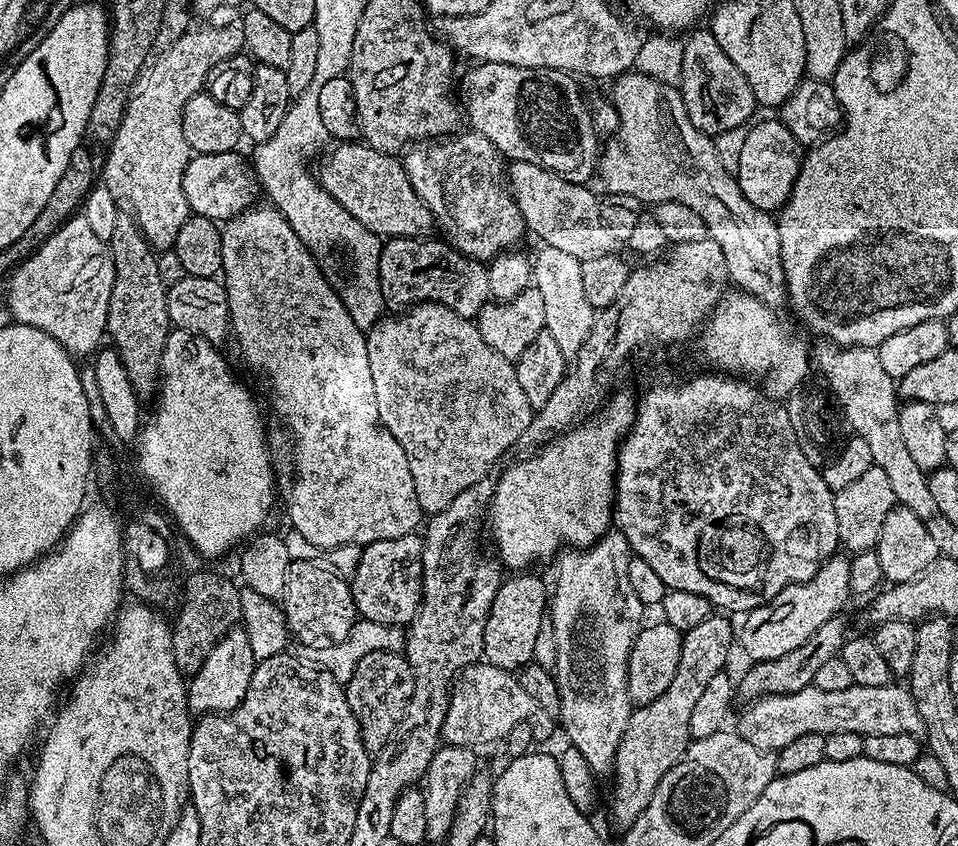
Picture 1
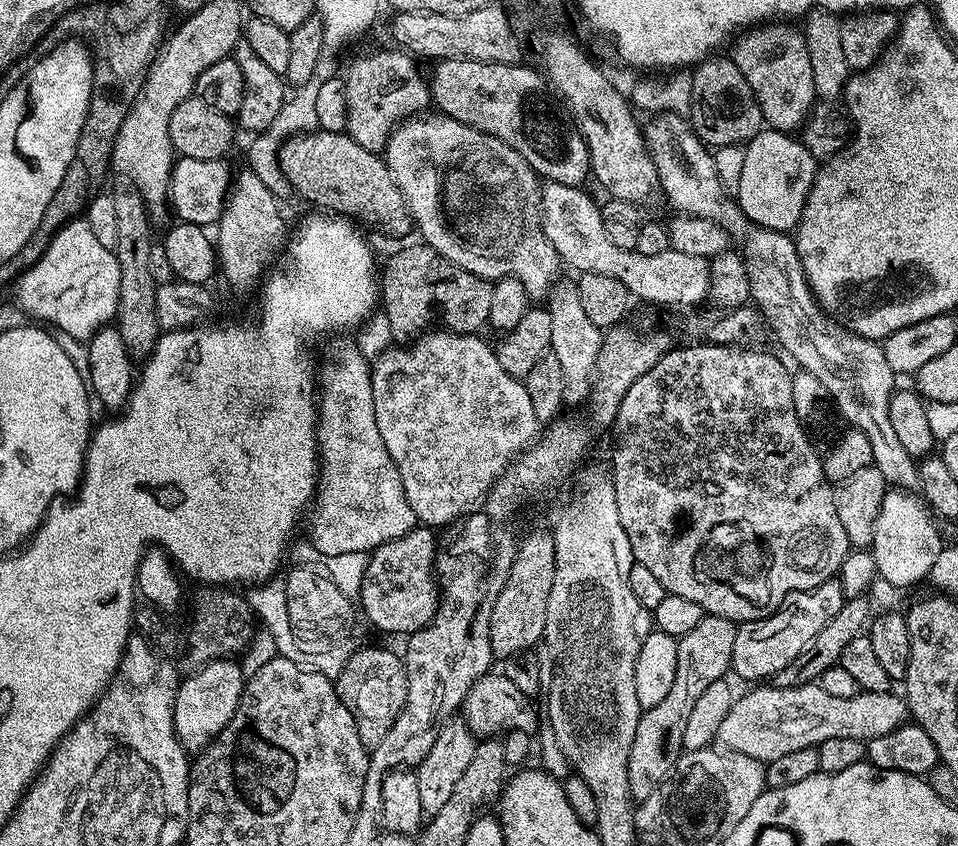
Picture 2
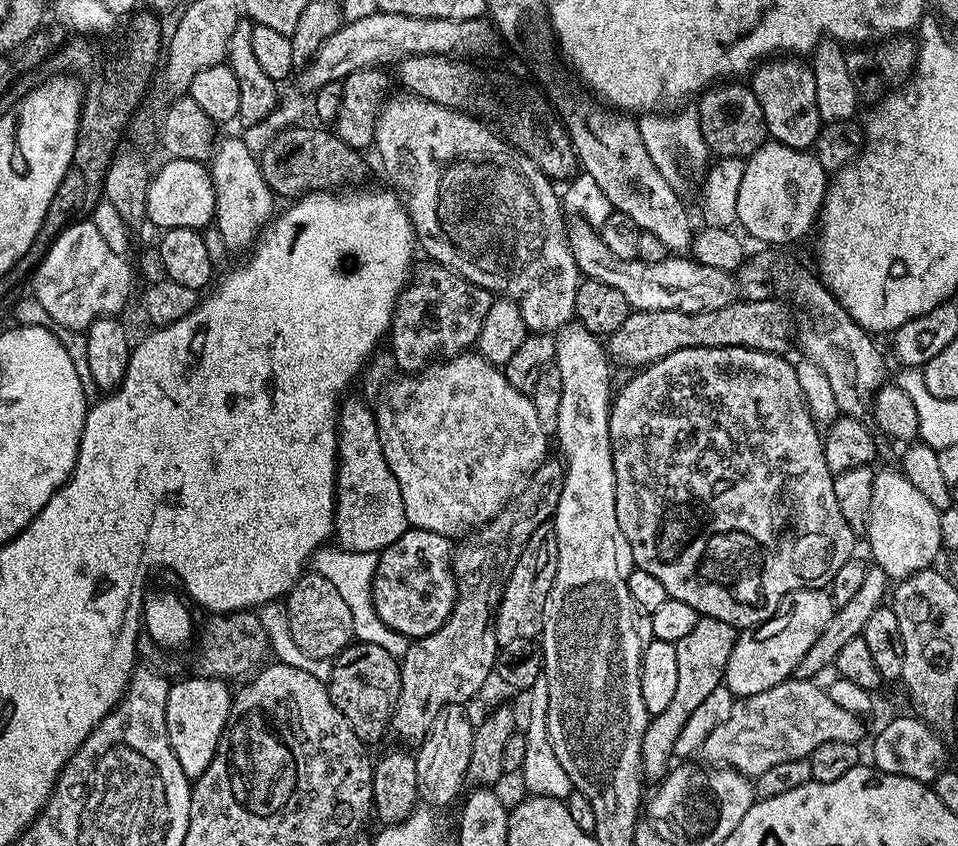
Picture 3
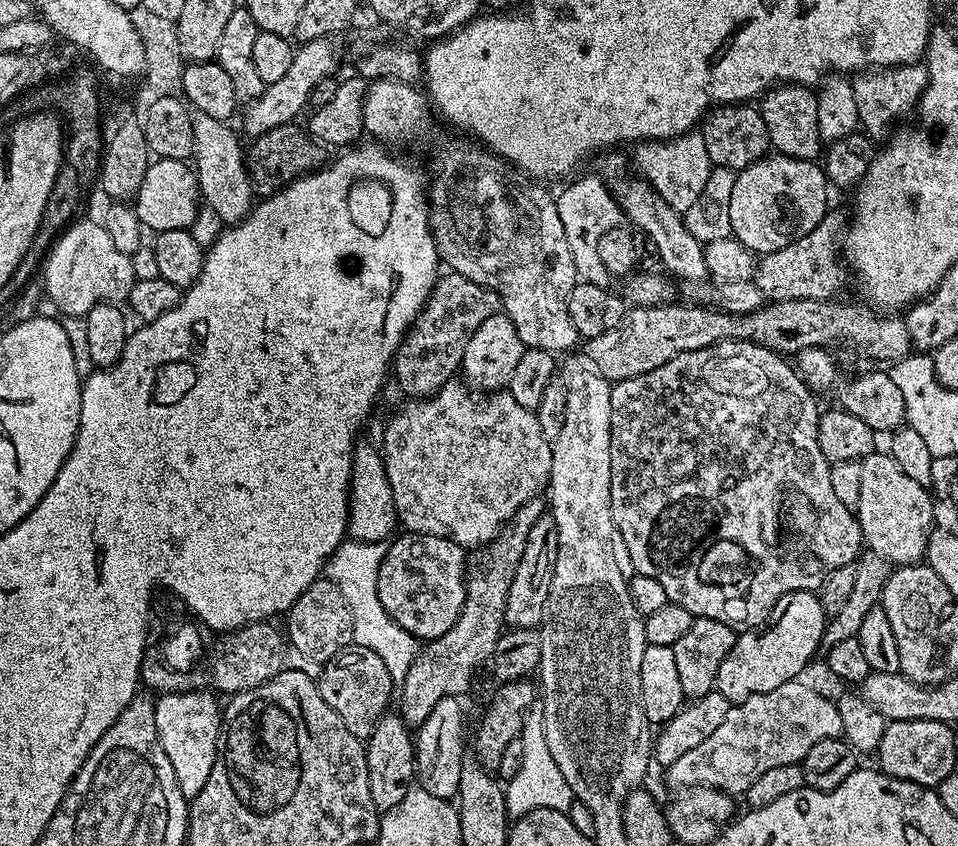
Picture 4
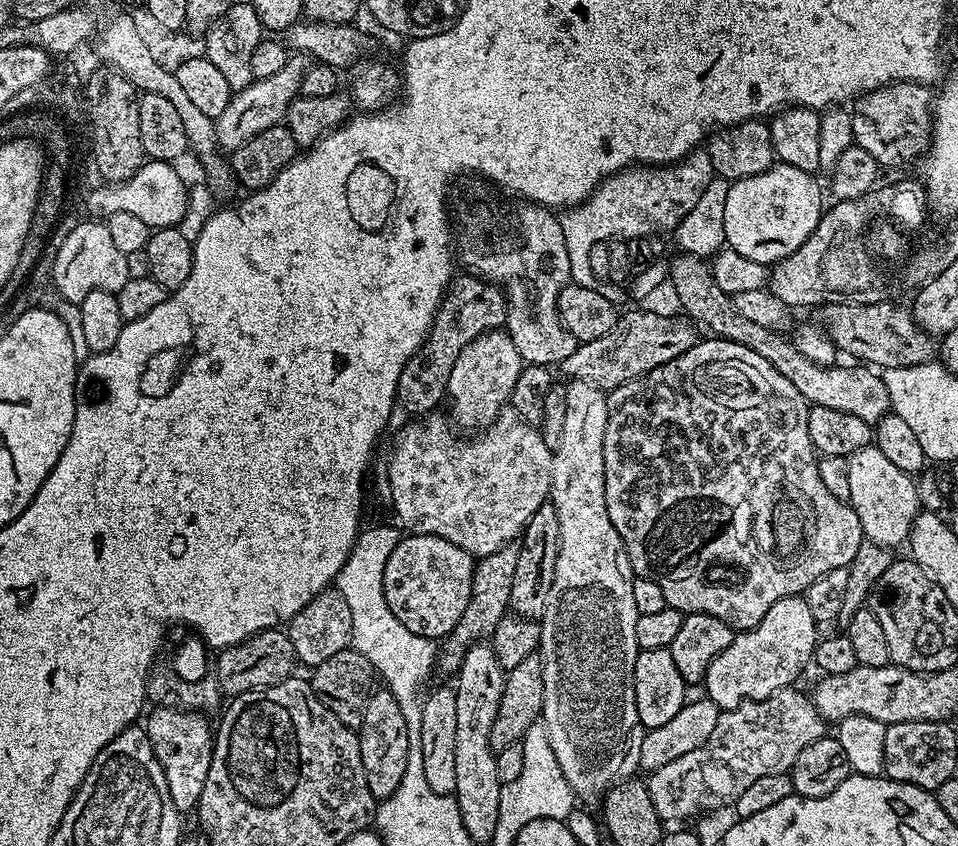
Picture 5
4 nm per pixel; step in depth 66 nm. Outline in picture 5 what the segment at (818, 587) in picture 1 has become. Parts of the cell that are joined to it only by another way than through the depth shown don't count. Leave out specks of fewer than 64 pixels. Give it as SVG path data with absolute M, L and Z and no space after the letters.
M803 595L778 598L770 610L753 628L735 633L726 646L710 662L708 672L702 681L707 699L722 710L736 708L745 700L765 700L775 692L795 685L807 664L814 660L818 625L814 614L806 606Z

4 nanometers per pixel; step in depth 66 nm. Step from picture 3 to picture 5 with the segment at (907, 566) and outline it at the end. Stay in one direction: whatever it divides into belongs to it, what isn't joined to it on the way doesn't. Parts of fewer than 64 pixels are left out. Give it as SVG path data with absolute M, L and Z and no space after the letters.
M869 446L847 457L848 499L862 522L864 539L873 540L878 546L899 549L908 539L916 513L921 511L916 493L917 481L909 473L898 470L882 450Z

